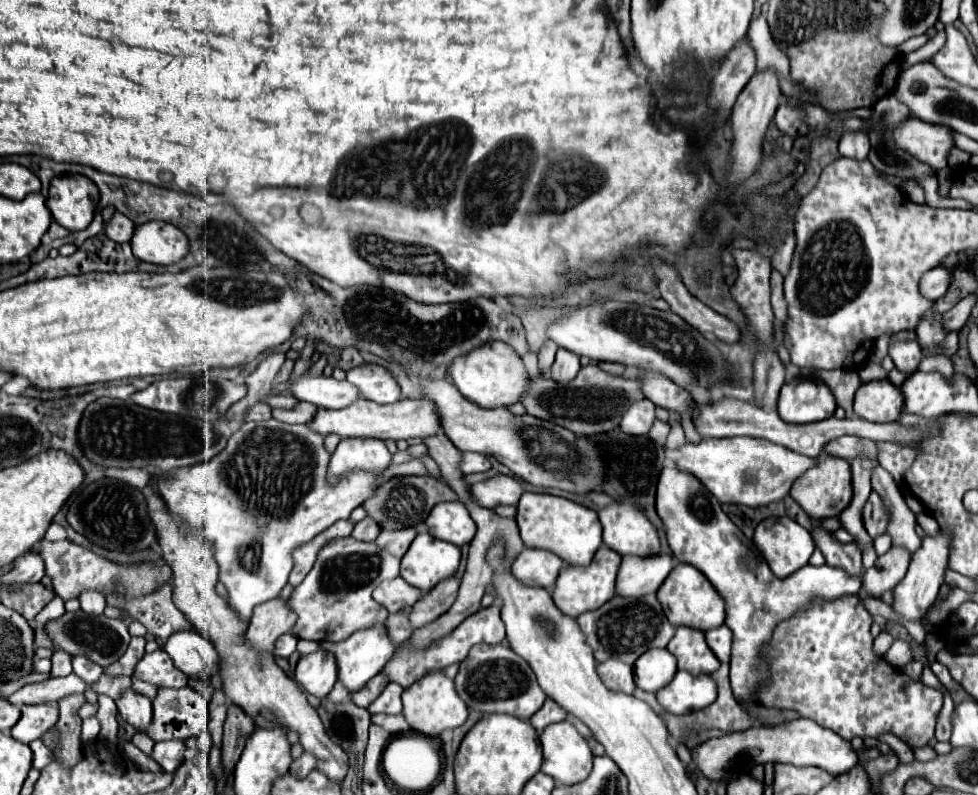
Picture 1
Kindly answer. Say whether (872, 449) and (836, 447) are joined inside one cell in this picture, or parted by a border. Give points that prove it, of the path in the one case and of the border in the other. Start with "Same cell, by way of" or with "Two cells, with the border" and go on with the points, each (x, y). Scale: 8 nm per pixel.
Same cell, by way of (854, 452)

